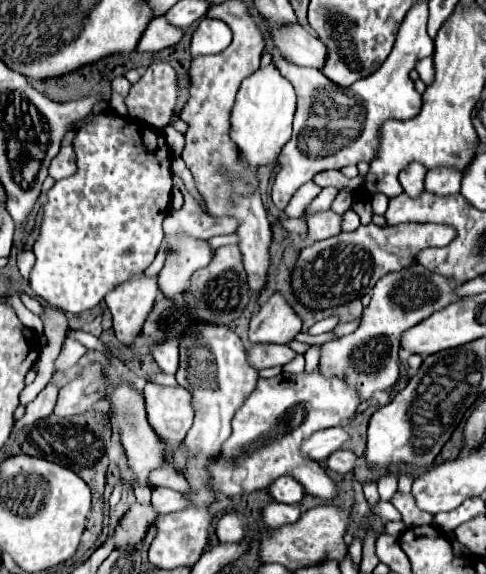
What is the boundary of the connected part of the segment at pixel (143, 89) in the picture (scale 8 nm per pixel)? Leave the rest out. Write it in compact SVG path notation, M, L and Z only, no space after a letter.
M155 61L147 67L145 75L131 85L125 105L131 119L139 119L155 129L163 129L175 111L177 101L177 77L169 63Z

